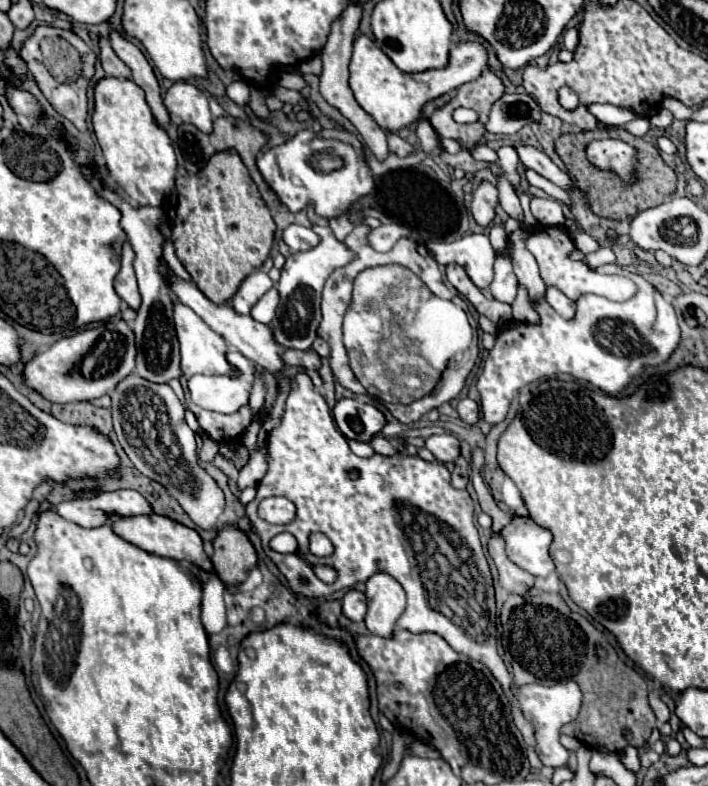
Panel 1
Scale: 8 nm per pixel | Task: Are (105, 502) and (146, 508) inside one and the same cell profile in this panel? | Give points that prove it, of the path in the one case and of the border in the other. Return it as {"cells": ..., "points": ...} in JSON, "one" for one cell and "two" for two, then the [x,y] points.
{"cells":"one","points":[[126,503]]}

